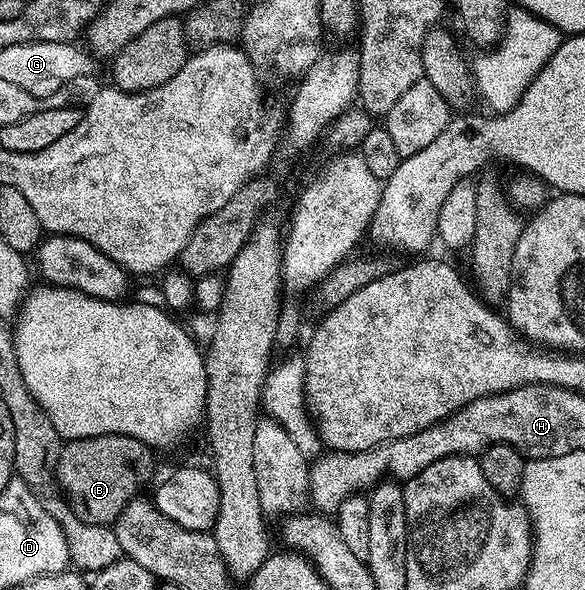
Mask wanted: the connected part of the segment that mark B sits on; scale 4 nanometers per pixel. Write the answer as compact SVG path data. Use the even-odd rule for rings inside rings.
M126 434L69 440L60 450L55 483L82 522L112 526L140 491L153 483L156 460L152 456L153 449Z

